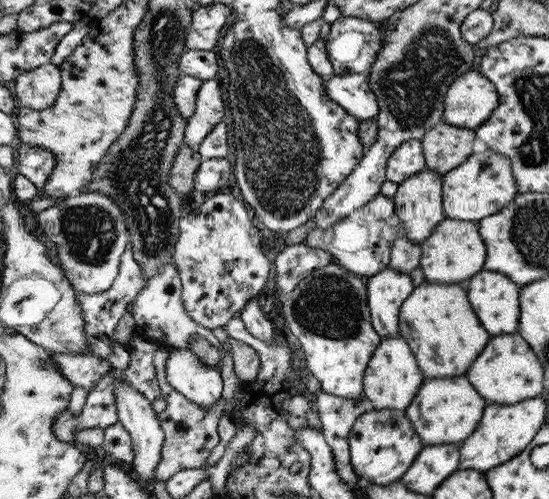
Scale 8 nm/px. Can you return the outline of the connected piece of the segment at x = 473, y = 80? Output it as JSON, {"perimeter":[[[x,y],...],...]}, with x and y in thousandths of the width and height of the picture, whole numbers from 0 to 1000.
{"perimeter":[[[874,140],[832,154],[811,186],[805,240],[840,257],[872,259],[911,210],[903,172]]]}

